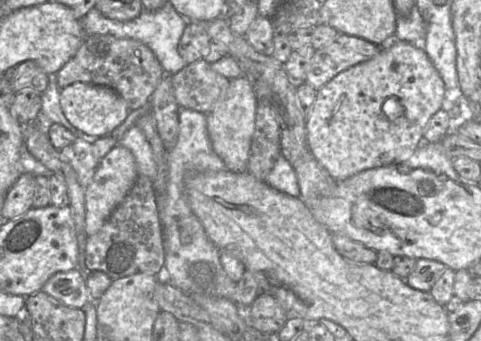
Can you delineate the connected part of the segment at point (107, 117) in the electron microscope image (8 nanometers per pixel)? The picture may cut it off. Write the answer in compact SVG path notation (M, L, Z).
M74 82L62 88L60 104L71 125L95 138L111 135L125 121L130 112L125 100L115 90L83 82Z

